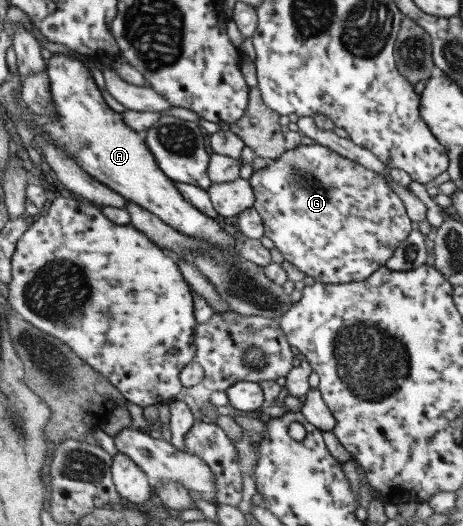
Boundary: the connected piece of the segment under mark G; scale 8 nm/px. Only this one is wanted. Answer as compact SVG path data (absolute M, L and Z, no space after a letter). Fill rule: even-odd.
M298 144L289 150L283 150L283 153L279 157L272 159L265 167L252 170L252 174L247 180L254 193L252 208L259 214L264 229L264 236L267 239L271 239L274 248L283 256L285 261L289 261L299 271L312 277L315 282L321 282L322 284L342 284L363 281L363 279L368 278L376 269L384 265L389 257L393 255L399 243L412 231L410 220L404 210L402 201L380 175L377 175L374 171L365 169L362 165L350 159L341 157L328 147L319 144Z

